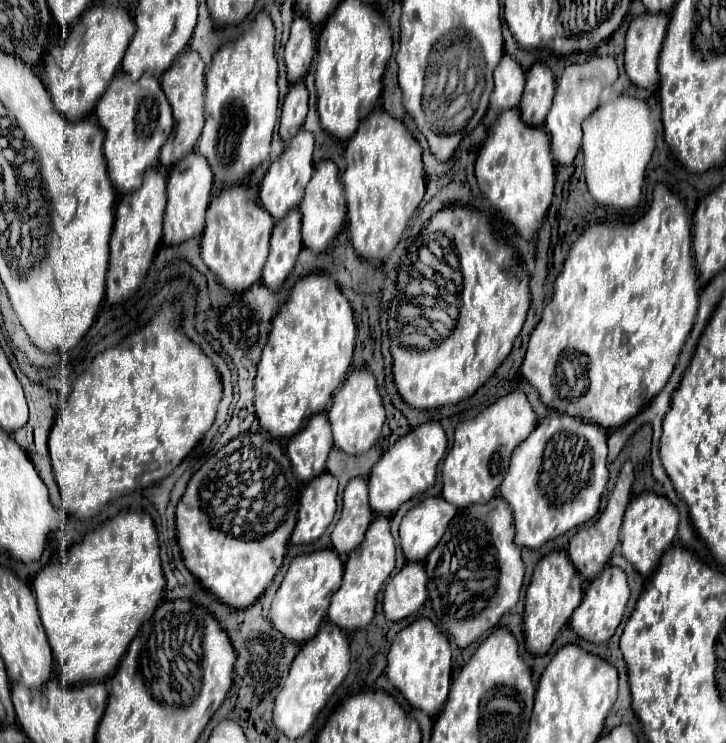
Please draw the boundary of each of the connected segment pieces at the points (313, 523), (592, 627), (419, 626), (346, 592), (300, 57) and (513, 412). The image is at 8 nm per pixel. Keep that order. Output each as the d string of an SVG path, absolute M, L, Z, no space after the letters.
M325 472L319 480L311 480L301 494L299 518L291 536L291 544L311 544L321 538L337 512L337 480Z
M607 566L585 590L583 602L577 606L577 610L571 616L571 628L573 632L587 640L587 642L595 642L595 644L607 644L611 640L611 636L615 634L617 626L621 624L625 606L629 600L629 588L627 588L627 578L625 572L617 566Z
M429 618L415 620L395 636L387 654L385 674L413 708L419 708L429 716L437 716L451 686L451 646L447 636L443 636Z
M377 516L371 522L371 528L367 528L367 540L363 540L363 544L359 548L355 548L355 552L351 552L351 556L347 558L345 564L345 574L343 574L343 584L339 588L339 592L335 592L331 606L329 606L329 620L347 630L359 630L359 628L367 628L375 616L375 602L377 602L377 592L381 590L381 584L391 576L391 572L395 570L395 540L389 532L389 518L385 516Z
M295 16L289 40L285 44L285 68L289 84L299 82L309 72L313 54L315 54L315 38L311 24L307 24L303 16Z
M519 390L499 398L473 420L461 422L455 428L455 444L443 464L443 498L457 508L489 502L507 474L513 450L533 432L535 426L535 412L527 396Z

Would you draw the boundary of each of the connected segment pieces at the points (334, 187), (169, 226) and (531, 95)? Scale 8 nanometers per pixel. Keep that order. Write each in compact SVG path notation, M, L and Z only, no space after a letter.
M323 160L315 166L313 178L307 184L307 192L303 198L303 204L299 206L301 210L301 236L303 244L313 250L315 254L321 254L329 248L333 238L339 234L339 230L345 224L347 218L347 208L345 208L345 194L343 194L343 184L339 182L339 172L335 162Z
M197 152L187 154L179 164L175 164L169 172L169 182L167 182L167 208L165 208L165 218L163 218L163 244L183 244L185 240L191 240L199 236L205 228L205 212L211 202L211 188L213 188L213 172L199 156Z
M535 64L527 74L523 100L519 106L521 120L525 120L533 128L543 126L545 116L553 102L553 94L555 94L555 80L553 80L549 66Z

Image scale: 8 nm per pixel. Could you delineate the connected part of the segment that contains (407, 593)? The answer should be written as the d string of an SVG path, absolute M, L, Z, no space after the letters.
M409 562L395 574L383 594L383 612L389 620L399 622L415 614L427 600L427 574L423 564Z

